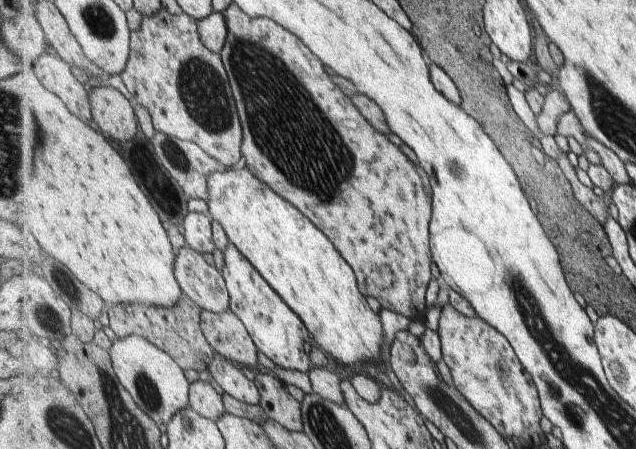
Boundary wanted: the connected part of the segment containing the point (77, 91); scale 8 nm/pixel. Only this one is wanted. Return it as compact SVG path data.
M49 53L34 60L34 73L42 83L60 99L67 103L68 109L81 119L90 123L94 119L91 108L90 93L86 87L74 77L72 65L64 58L54 57Z

